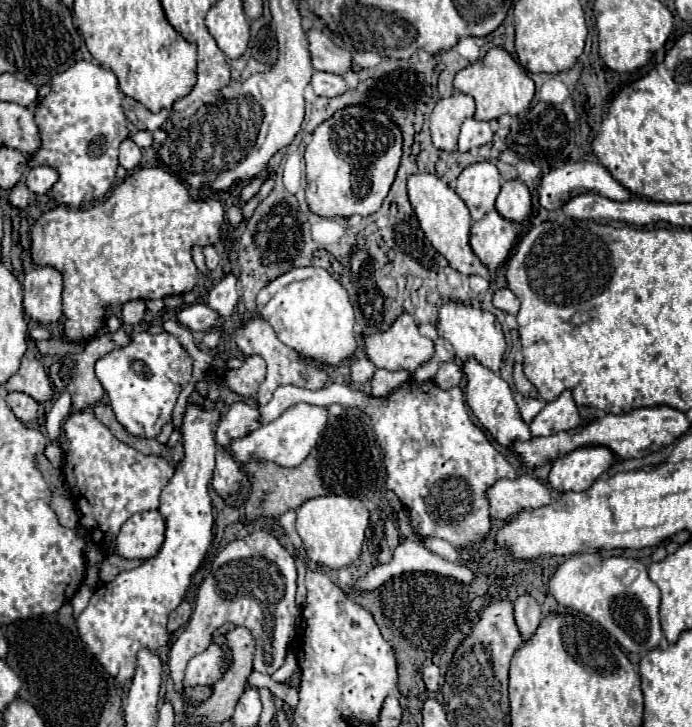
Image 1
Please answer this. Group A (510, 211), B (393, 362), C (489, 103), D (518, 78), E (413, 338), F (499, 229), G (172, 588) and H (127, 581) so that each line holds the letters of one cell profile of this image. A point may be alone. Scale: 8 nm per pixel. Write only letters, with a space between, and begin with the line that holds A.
A
B E
C D
F
G H

